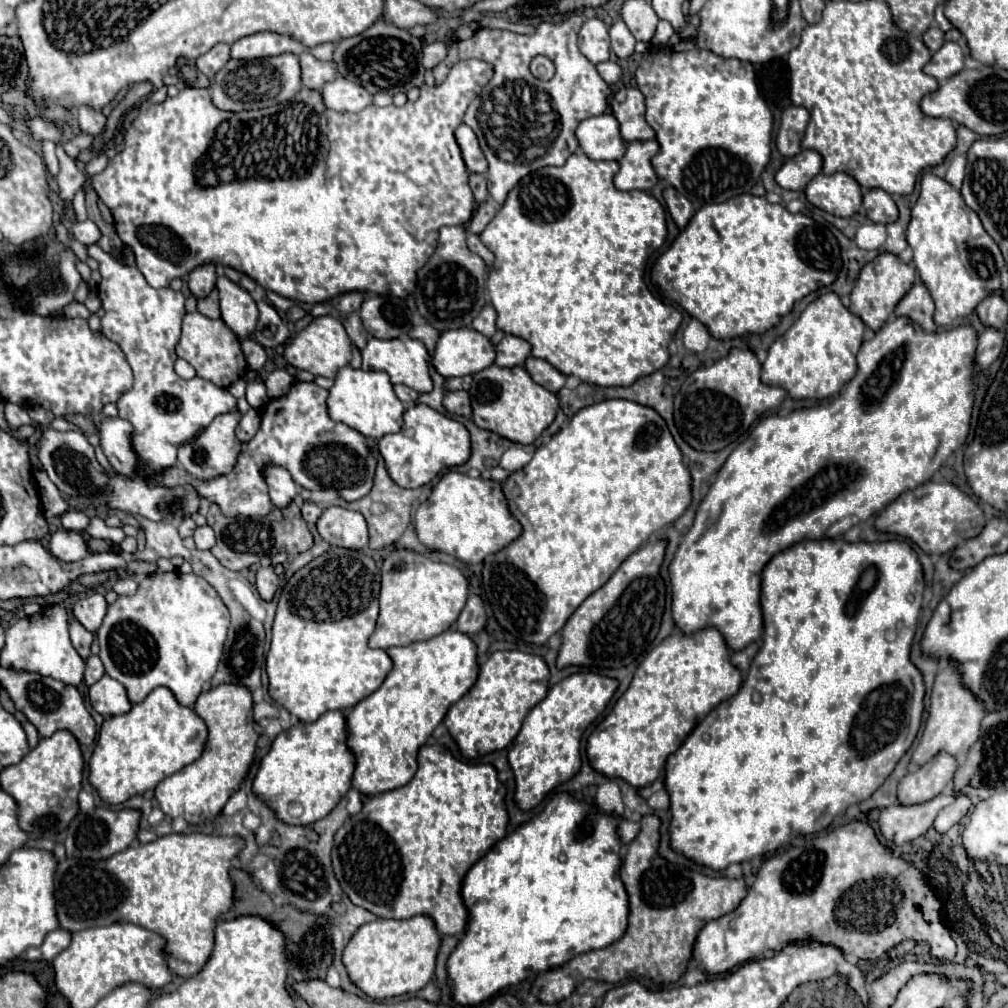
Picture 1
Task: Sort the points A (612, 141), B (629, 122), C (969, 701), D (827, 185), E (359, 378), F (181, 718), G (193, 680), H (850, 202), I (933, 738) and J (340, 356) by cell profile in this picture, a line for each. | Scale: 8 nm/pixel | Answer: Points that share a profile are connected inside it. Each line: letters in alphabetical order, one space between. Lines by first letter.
A
B
C I
D H
E
F
G
J

